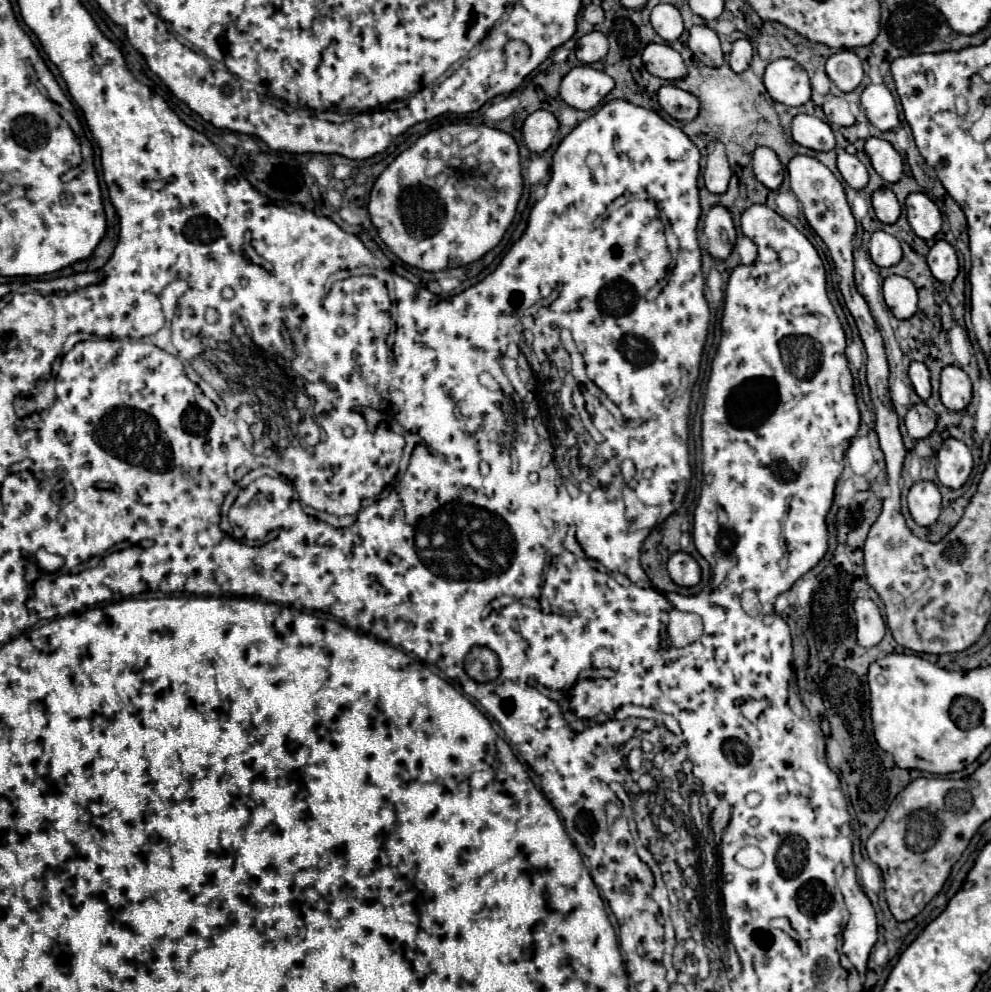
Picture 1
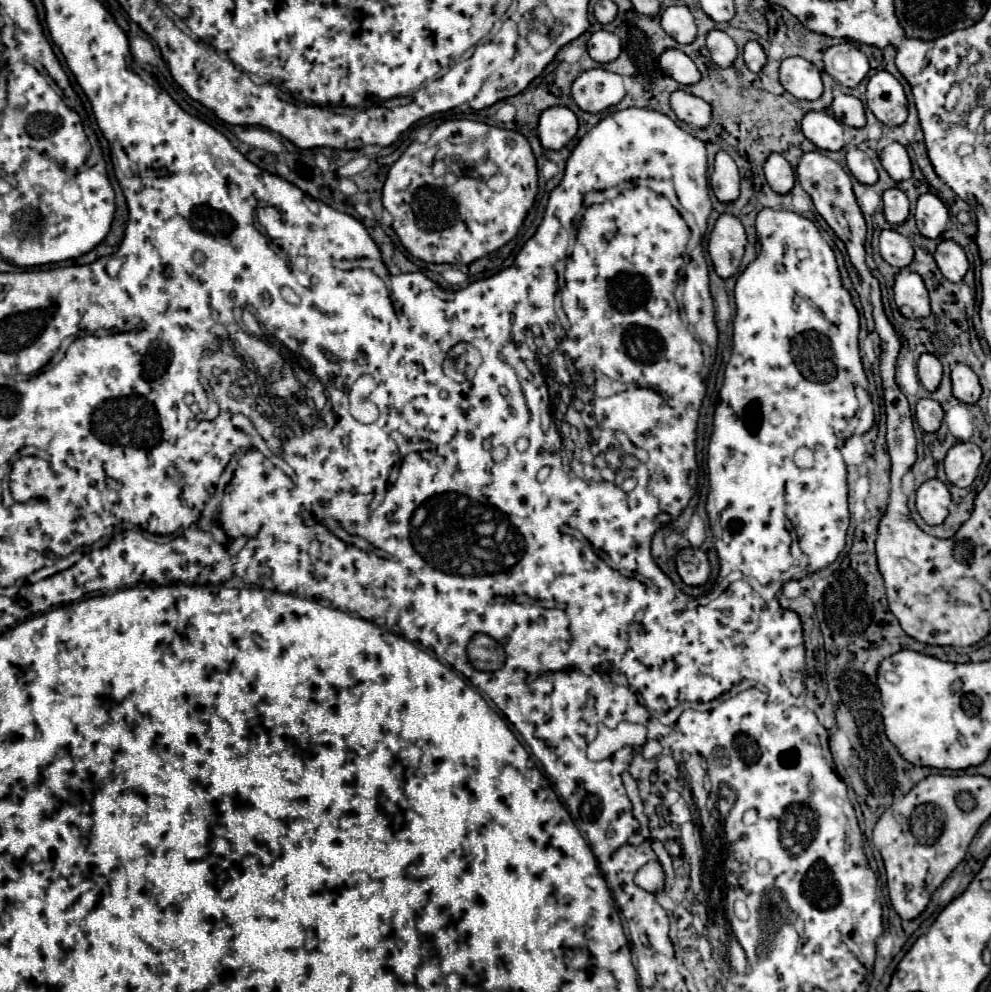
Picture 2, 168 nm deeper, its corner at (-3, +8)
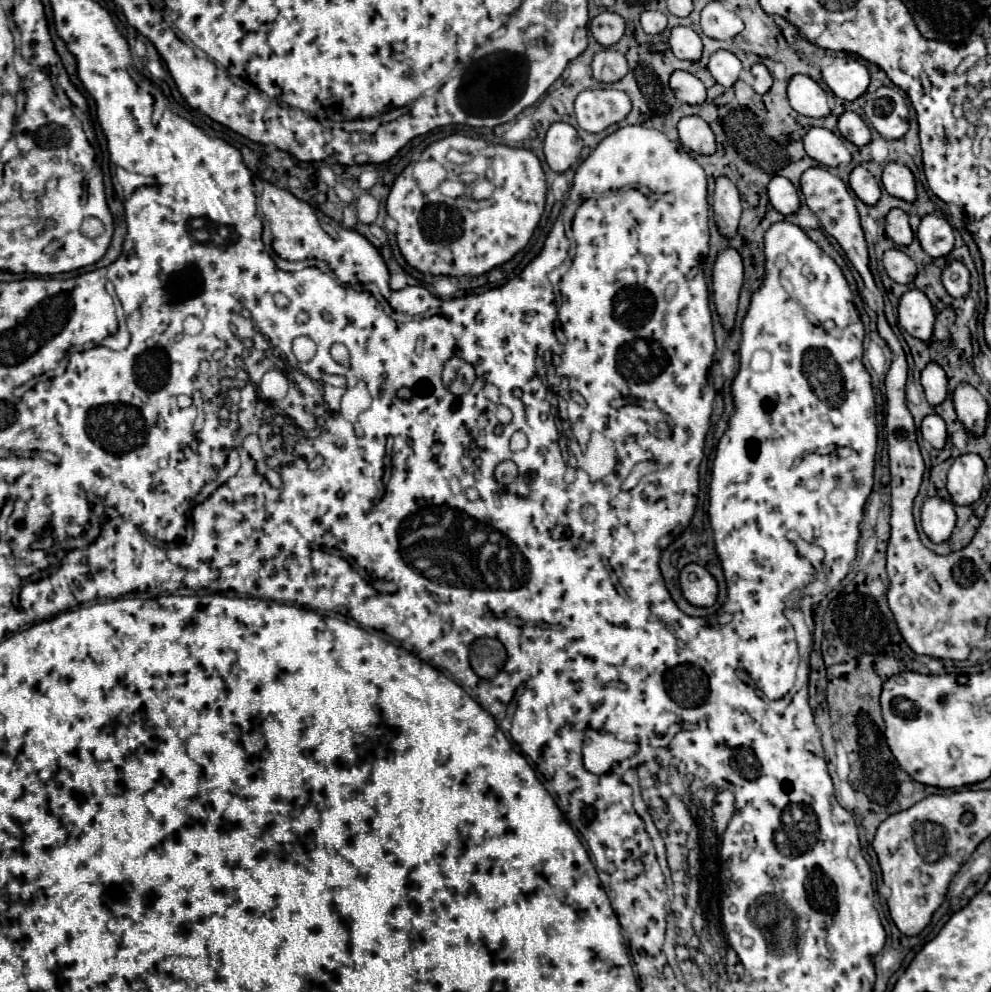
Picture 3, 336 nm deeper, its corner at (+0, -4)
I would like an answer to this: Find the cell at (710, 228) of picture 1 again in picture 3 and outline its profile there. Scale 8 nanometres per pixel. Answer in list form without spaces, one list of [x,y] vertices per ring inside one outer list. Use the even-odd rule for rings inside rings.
[[[723,248],[713,264],[713,302],[717,312],[725,316],[723,322],[725,328],[731,328],[735,322],[741,286],[743,286],[741,254],[735,248]]]

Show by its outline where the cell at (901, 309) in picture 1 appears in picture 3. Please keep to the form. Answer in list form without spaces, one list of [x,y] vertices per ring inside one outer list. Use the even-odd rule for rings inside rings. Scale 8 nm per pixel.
[[[907,290],[899,300],[899,324],[913,338],[929,340],[933,334],[933,306],[921,290]]]

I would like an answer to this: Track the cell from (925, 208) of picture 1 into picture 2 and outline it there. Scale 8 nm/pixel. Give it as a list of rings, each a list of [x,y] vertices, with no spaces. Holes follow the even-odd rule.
[[[922,194],[916,206],[916,226],[926,238],[940,238],[948,224],[948,208],[934,194]]]

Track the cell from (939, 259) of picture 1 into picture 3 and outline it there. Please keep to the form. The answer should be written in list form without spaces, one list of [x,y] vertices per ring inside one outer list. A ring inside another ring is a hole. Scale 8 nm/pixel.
[[[953,260],[945,266],[945,270],[941,274],[941,282],[953,298],[961,298],[969,292],[969,270],[965,268],[963,262]]]

